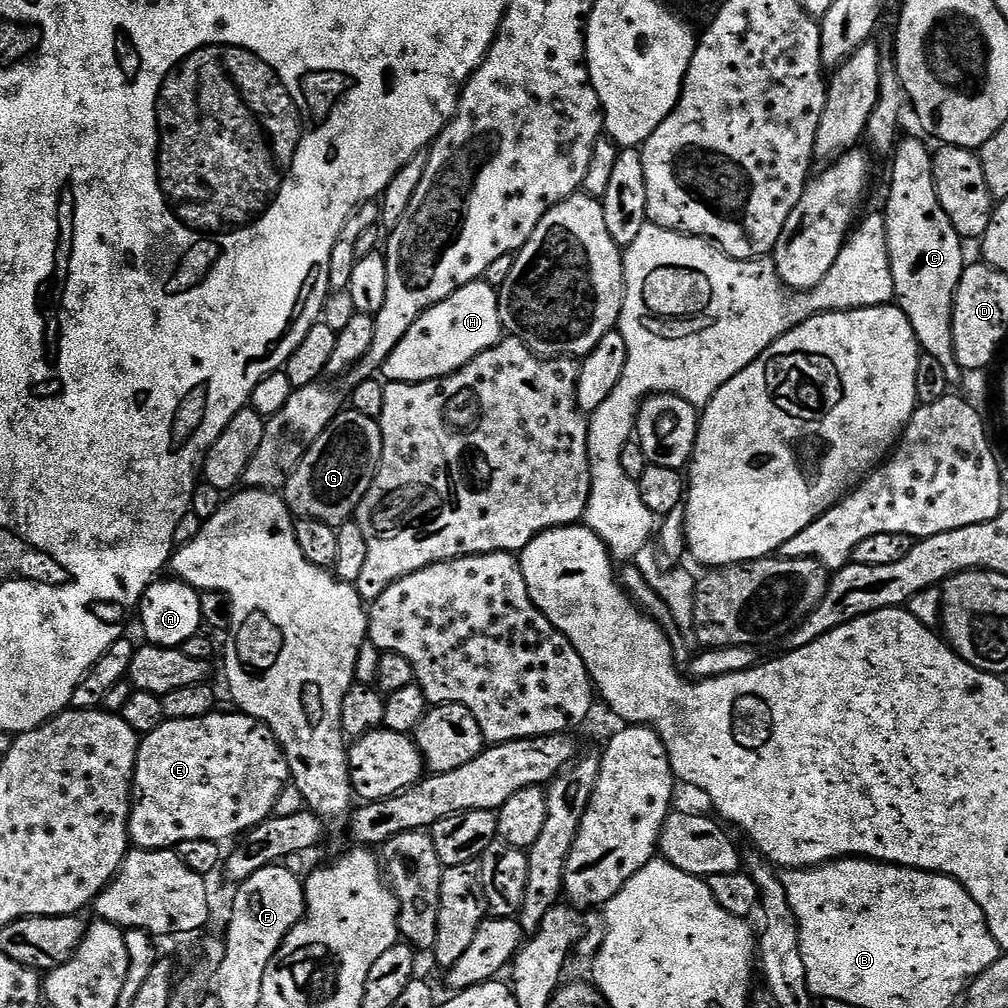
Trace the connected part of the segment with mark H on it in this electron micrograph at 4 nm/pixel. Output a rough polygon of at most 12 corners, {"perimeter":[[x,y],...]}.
{"perimeter":[[482,278],[424,310],[386,358],[394,384],[437,380],[501,339]]}

